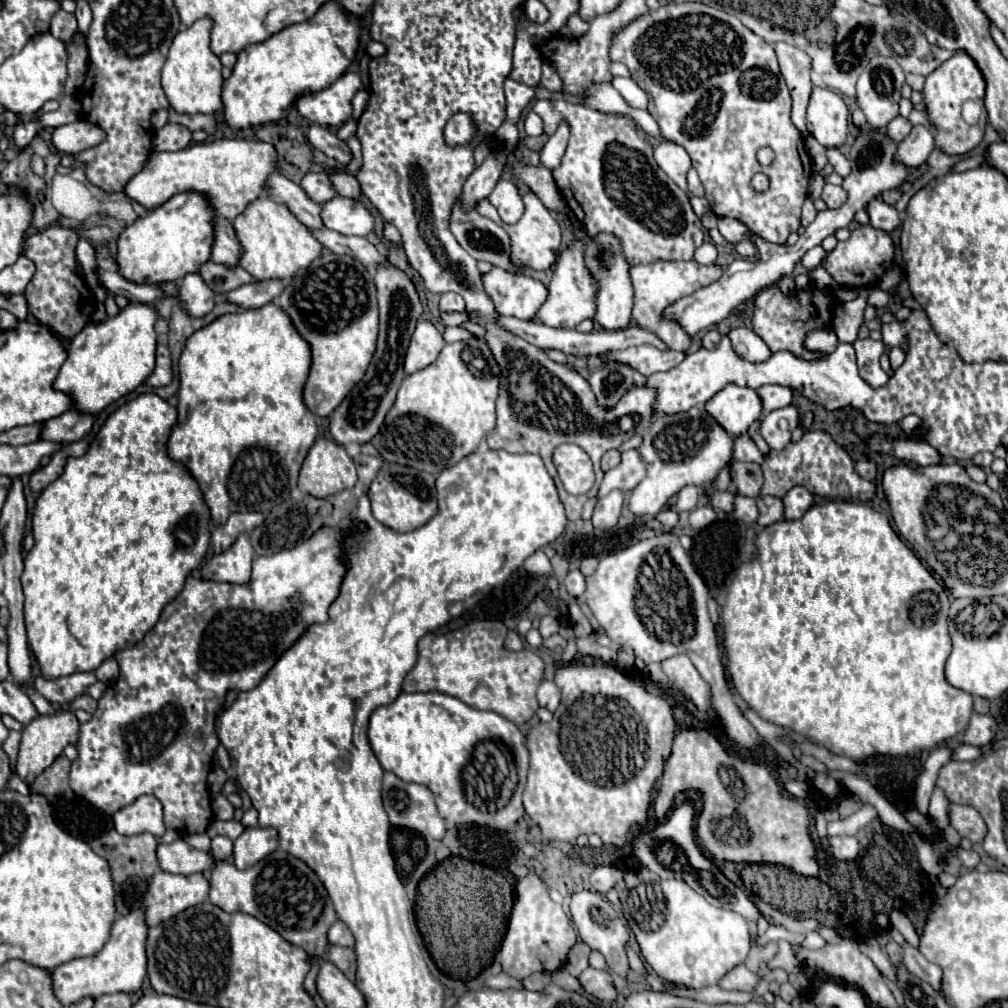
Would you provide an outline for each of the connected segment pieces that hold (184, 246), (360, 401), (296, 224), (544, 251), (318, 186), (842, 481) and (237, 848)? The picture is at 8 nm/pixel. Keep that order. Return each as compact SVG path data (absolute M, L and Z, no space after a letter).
M185 191L173 195L167 203L147 211L129 225L117 241L115 261L123 277L135 283L179 281L187 273L197 273L211 259L215 241L215 209L205 193Z
M379 267L375 271L375 287L377 287L377 301L379 301L379 337L377 337L377 351L371 359L371 365L365 377L351 389L351 393L343 399L343 403L333 411L329 417L329 431L331 437L341 443L367 443L375 437L387 411L395 403L395 395L399 391L401 381L405 379L405 353L409 347L409 339L415 331L415 323L423 313L419 295L411 279L401 273L397 267Z
M263 195L255 205L247 207L247 213L241 213L235 219L235 231L245 247L245 253L241 257L241 267L247 269L255 281L261 279L291 279L295 271L305 269L321 257L323 245L315 239L311 229L307 229L291 211L287 205L273 201L271 197Z
M531 191L525 193L523 195L523 203L525 203L525 213L513 225L503 223L499 219L495 207L487 199L477 205L477 213L483 215L483 217L493 219L497 225L501 225L509 233L509 237L511 237L511 255L515 257L515 263L531 267L535 271L545 271L551 265L555 265L555 261L557 261L557 253L559 253L559 245L561 245L561 229L559 229L559 223L551 217L551 213L545 209L545 205L537 199L535 193L531 193Z
M325 171L307 173L303 177L303 181L301 181L301 187L307 191L307 195L313 201L319 201L319 203L327 203L337 195L337 191L333 189L333 183L331 183L331 179L329 179L329 175Z
M807 431L801 441L791 441L783 451L771 449L763 457L761 471L765 481L759 495L783 497L795 485L801 485L821 497L847 501L871 501L877 493L875 483L857 475L855 461L851 459L851 455L839 443L835 443L827 431Z
M255 827L245 829L233 843L233 865L237 869L247 869L255 863L259 863L267 853L273 853L277 849L277 831L267 827Z

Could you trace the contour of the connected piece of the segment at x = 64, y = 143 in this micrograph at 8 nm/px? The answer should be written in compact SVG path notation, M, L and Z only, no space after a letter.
M85 119L61 125L53 131L53 145L57 147L57 151L67 155L77 155L103 141L105 141L105 131L99 125Z

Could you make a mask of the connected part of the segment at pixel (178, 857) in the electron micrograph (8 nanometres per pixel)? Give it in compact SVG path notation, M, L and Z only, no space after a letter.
M183 839L173 841L169 845L159 843L157 859L159 859L159 867L163 871L177 873L177 875L203 873L203 871L207 871L215 863L209 853L199 851L199 849L193 849Z

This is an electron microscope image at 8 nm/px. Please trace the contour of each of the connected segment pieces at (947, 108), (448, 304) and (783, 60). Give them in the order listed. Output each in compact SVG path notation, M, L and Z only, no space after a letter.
M955 51L951 59L947 59L941 67L937 67L931 75L927 75L925 81L925 105L929 111L929 119L935 125L935 145L939 149L943 149L949 155L961 155L971 151L981 139L983 139L983 131L985 131L985 111L979 119L977 125L967 125L965 119L961 117L961 105L969 99L973 99L975 103L979 103L983 107L983 99L985 99L985 77L981 73L981 69L977 67L977 63L965 53L965 51Z
M443 293L441 301L439 301L439 309L441 311L465 311L465 301L463 297L459 297L459 293Z
M775 43L775 53L779 59L779 67L781 67L781 75L787 81L787 87L791 91L793 97L793 123L797 125L797 129L807 135L807 127L805 127L805 109L807 109L807 101L811 95L811 79L809 79L809 67L811 67L811 59L805 51L789 45L789 43Z

